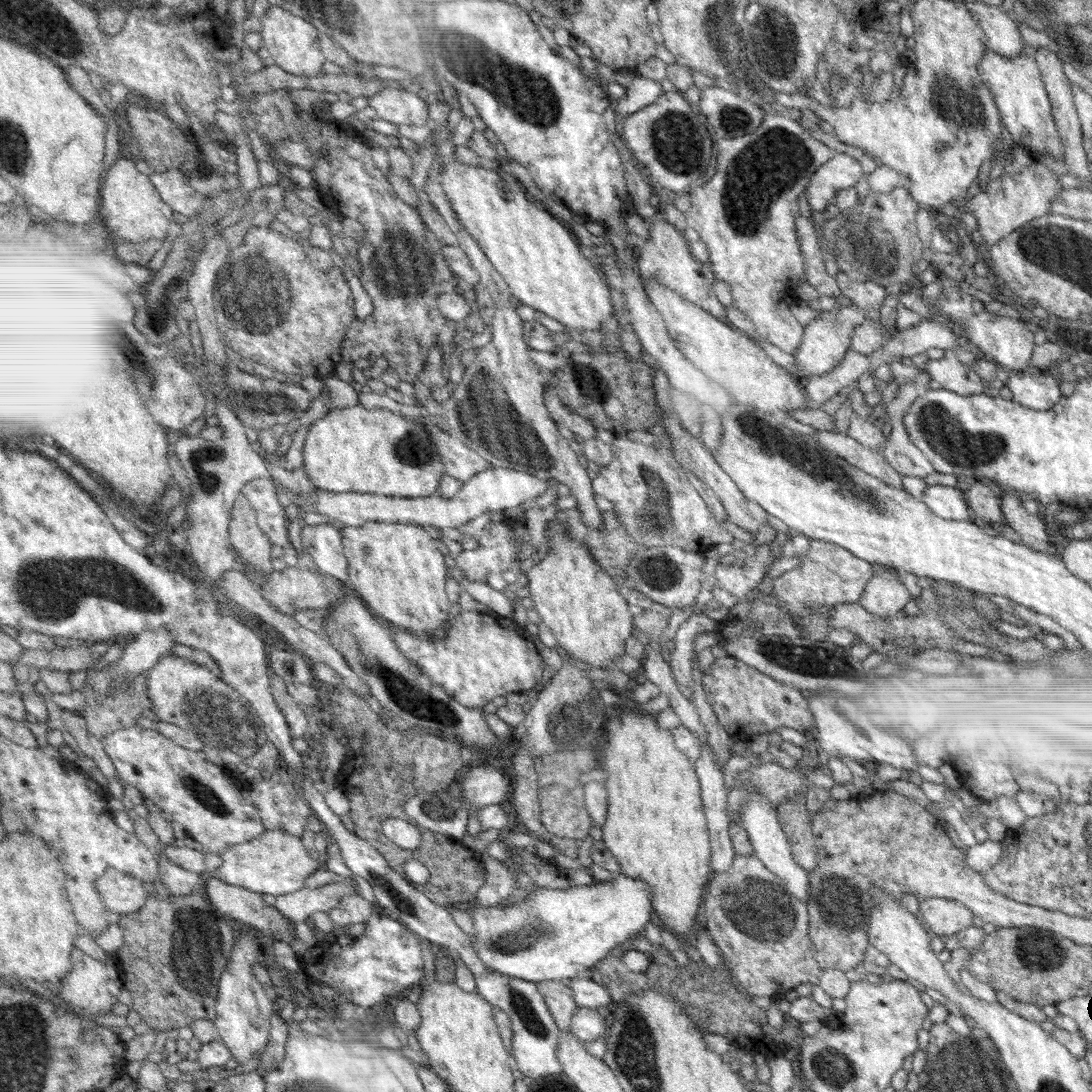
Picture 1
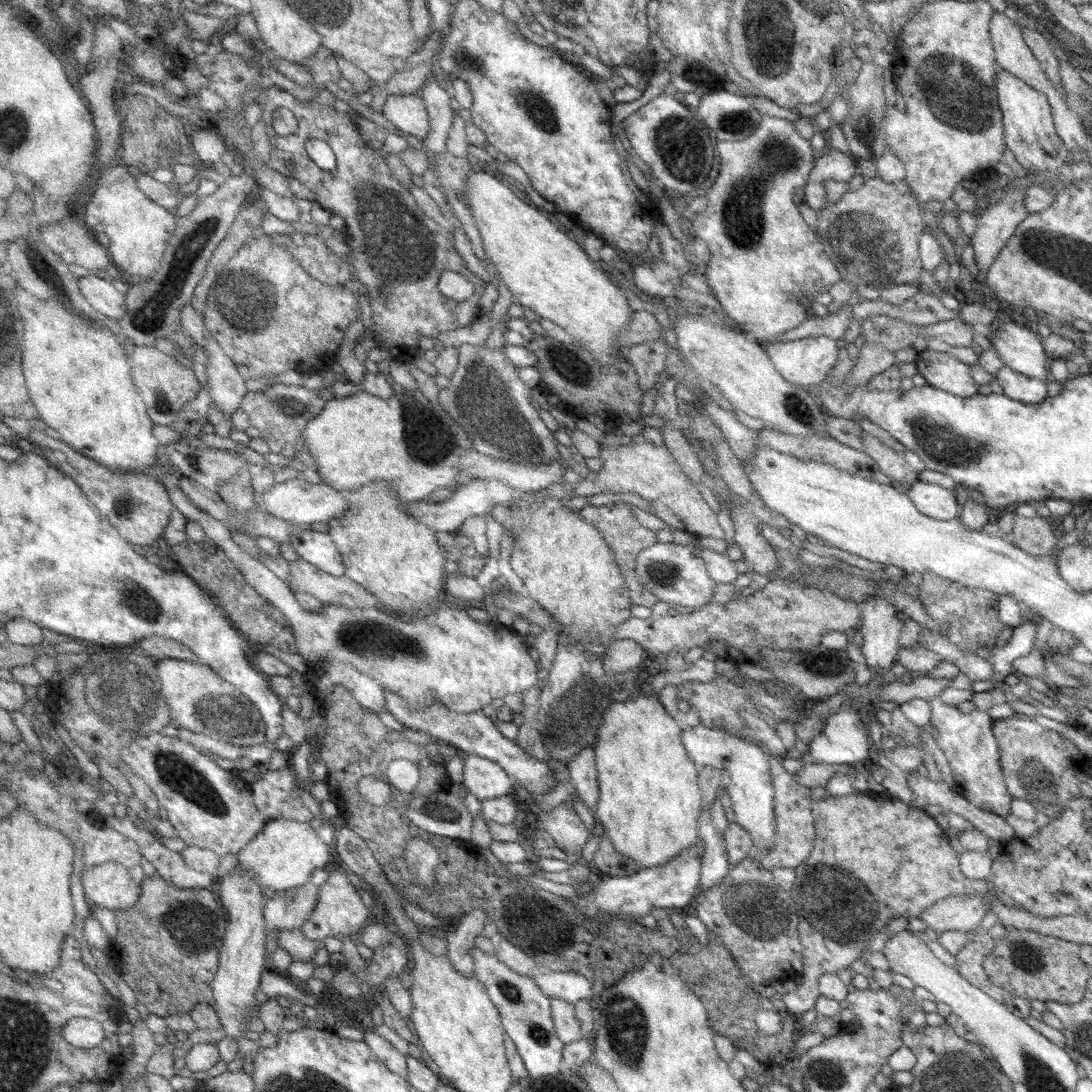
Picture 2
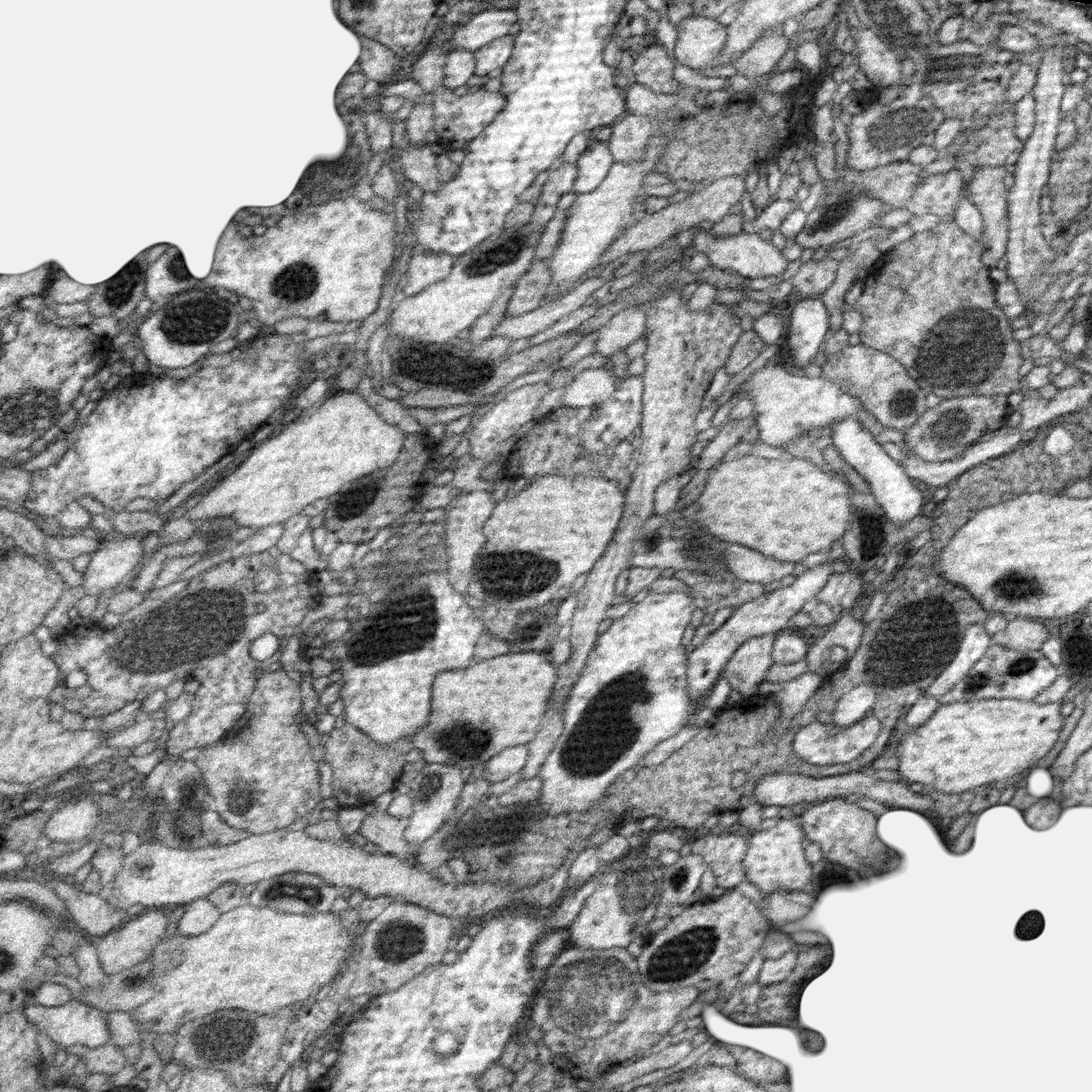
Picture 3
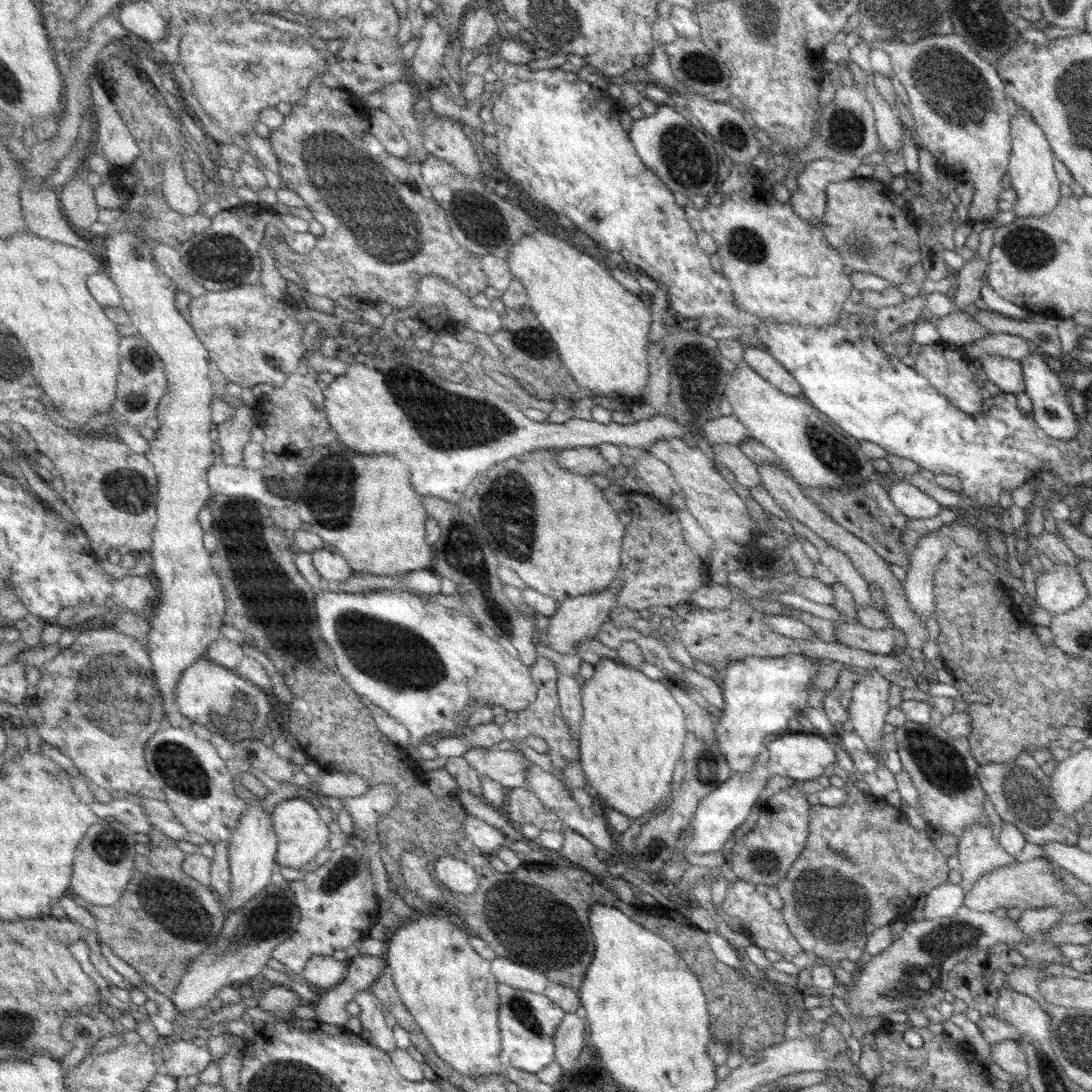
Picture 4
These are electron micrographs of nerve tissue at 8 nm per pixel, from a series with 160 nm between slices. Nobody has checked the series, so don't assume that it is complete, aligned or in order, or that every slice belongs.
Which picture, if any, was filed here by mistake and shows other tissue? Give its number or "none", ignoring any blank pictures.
none

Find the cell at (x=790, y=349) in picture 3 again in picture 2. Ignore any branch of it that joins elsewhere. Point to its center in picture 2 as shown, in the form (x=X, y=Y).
(x=844, y=741)

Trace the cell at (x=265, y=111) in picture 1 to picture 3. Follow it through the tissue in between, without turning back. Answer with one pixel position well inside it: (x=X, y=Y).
(x=207, y=631)

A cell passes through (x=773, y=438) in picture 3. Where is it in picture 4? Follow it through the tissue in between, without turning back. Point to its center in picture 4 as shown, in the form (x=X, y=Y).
(x=761, y=694)

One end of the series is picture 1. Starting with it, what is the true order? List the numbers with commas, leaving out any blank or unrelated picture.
1, 2, 3, 4

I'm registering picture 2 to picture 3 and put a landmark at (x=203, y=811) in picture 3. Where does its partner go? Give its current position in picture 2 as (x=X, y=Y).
(x=209, y=274)

